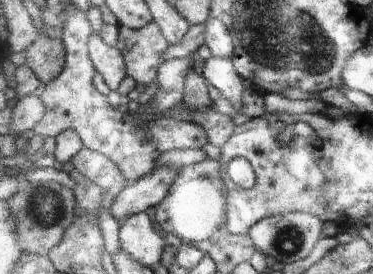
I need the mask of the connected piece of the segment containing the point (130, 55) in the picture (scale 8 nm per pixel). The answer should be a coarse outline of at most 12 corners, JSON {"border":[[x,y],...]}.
{"border":[[157,21],[122,26],[116,45],[127,75],[144,88],[158,80],[170,46]]}

